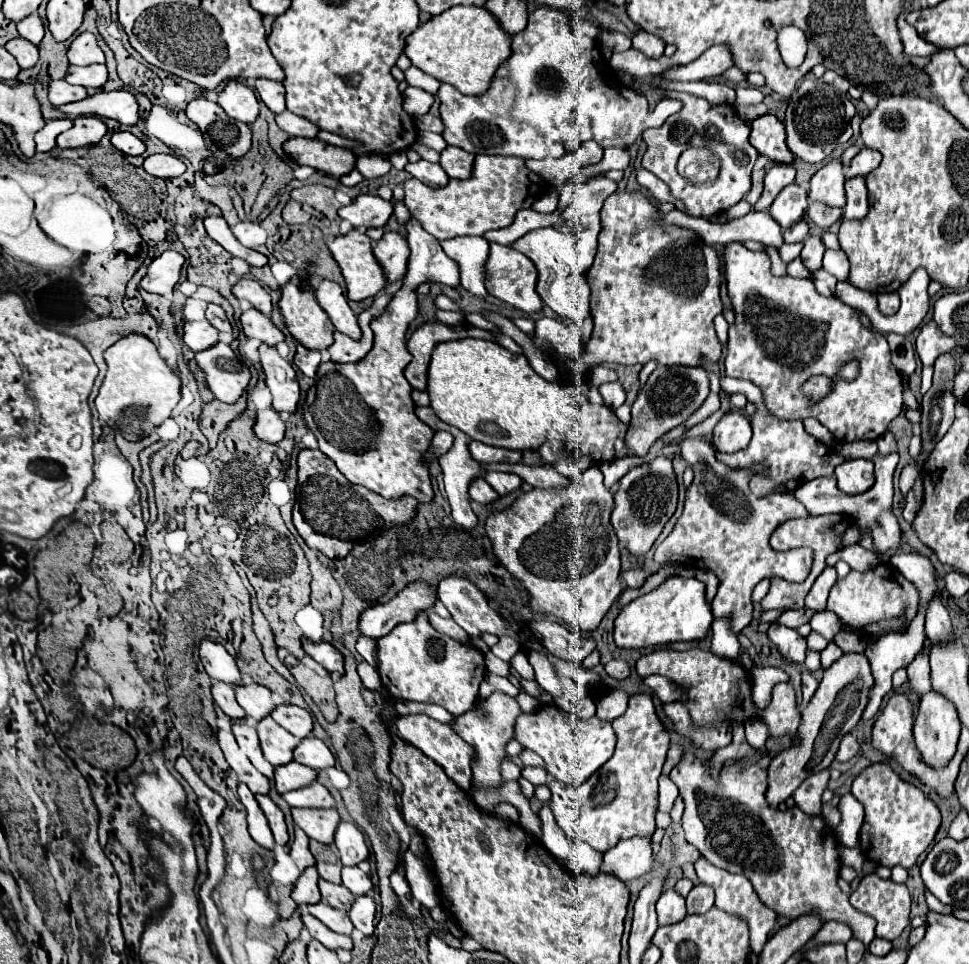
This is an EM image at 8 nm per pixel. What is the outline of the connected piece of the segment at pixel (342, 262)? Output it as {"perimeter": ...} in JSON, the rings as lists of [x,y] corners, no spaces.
{"perimeter":[[[353,229],[347,235],[339,235],[335,241],[327,241],[327,245],[343,271],[347,297],[351,301],[375,297],[385,289],[387,275],[375,259],[373,241],[367,235]]]}

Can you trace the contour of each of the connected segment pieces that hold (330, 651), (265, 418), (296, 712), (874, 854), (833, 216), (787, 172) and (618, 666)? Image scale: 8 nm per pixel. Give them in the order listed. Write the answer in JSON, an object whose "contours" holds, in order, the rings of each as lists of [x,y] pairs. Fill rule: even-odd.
{"contours":[[[[305,637],[301,641],[303,641],[305,653],[311,655],[321,667],[325,667],[329,673],[333,673],[333,671],[343,673],[343,653],[335,645],[331,645],[329,641],[315,643],[315,641],[309,641]]],[[[261,409],[257,413],[257,423],[253,427],[255,435],[267,443],[279,443],[285,437],[287,425],[281,419],[281,415],[277,411],[271,409]]],[[[279,705],[277,711],[271,713],[271,717],[299,739],[309,737],[313,731],[313,715],[307,709],[295,705]]],[[[877,763],[867,767],[855,781],[853,781],[853,795],[865,807],[865,821],[861,827],[861,851],[869,861],[885,867],[911,867],[917,857],[933,843],[935,833],[941,825],[941,813],[937,805],[925,797],[925,793],[901,781],[887,763]]],[[[811,201],[809,209],[807,209],[807,217],[821,229],[829,229],[833,223],[837,223],[841,219],[841,209],[837,207],[829,207],[821,201]]],[[[781,163],[773,165],[773,167],[767,171],[767,175],[765,175],[763,195],[761,195],[761,199],[753,205],[753,209],[757,209],[757,211],[767,211],[767,209],[771,207],[773,199],[777,197],[777,193],[779,193],[783,187],[791,185],[793,181],[795,181],[795,167],[793,167],[793,165],[781,165]]],[[[613,659],[605,665],[605,671],[609,677],[615,677],[615,679],[627,679],[629,673],[631,673],[631,667],[625,659]]]]}

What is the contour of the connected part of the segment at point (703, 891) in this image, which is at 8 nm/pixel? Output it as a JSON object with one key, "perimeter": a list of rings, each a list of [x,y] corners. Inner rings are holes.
{"perimeter":[[[695,885],[689,895],[687,895],[687,913],[689,915],[699,915],[699,913],[707,913],[713,907],[713,889],[709,889],[707,885]]]}

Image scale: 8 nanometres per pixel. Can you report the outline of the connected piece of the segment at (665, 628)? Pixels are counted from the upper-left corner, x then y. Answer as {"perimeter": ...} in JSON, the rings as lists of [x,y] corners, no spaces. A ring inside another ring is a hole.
{"perimeter":[[[669,577],[655,591],[641,595],[623,607],[615,619],[615,643],[625,649],[645,649],[677,641],[701,641],[711,631],[713,619],[705,595],[705,583],[697,579]]]}

